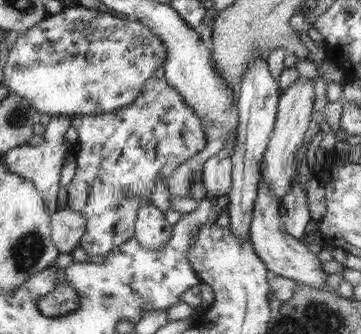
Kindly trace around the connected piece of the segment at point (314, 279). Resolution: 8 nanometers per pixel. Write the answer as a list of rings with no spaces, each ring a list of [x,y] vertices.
[[[264,177],[260,178],[256,200],[249,230],[250,242],[252,242],[254,252],[266,264],[269,271],[272,274],[287,277],[298,285],[304,284],[319,290],[334,291],[326,286],[325,279],[329,274],[321,269],[321,256],[312,253],[302,240],[295,239],[284,229],[282,224],[283,210],[279,201],[276,201],[276,196],[272,195],[272,191],[266,187]]]

